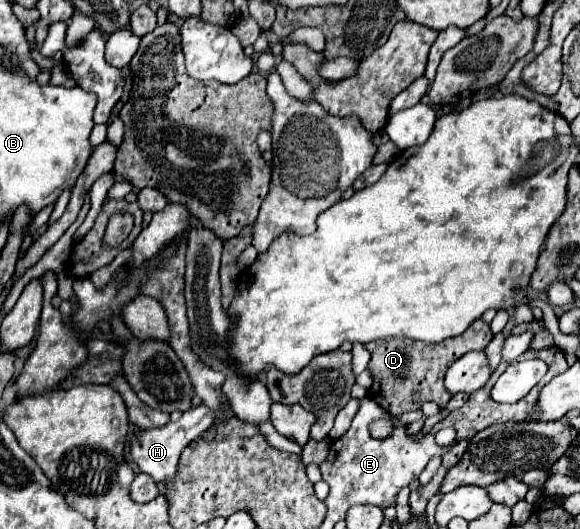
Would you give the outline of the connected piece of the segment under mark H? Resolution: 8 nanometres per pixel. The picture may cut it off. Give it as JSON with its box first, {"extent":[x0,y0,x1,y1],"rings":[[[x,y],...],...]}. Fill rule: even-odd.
{"extent":[130,404,212,484],"rings":[[[204,404],[190,408],[180,416],[180,420],[170,422],[168,426],[162,426],[162,428],[144,430],[140,436],[134,436],[130,442],[132,458],[142,472],[150,474],[158,484],[166,484],[178,476],[178,460],[182,450],[210,426],[212,426],[212,410],[208,410]]]}

